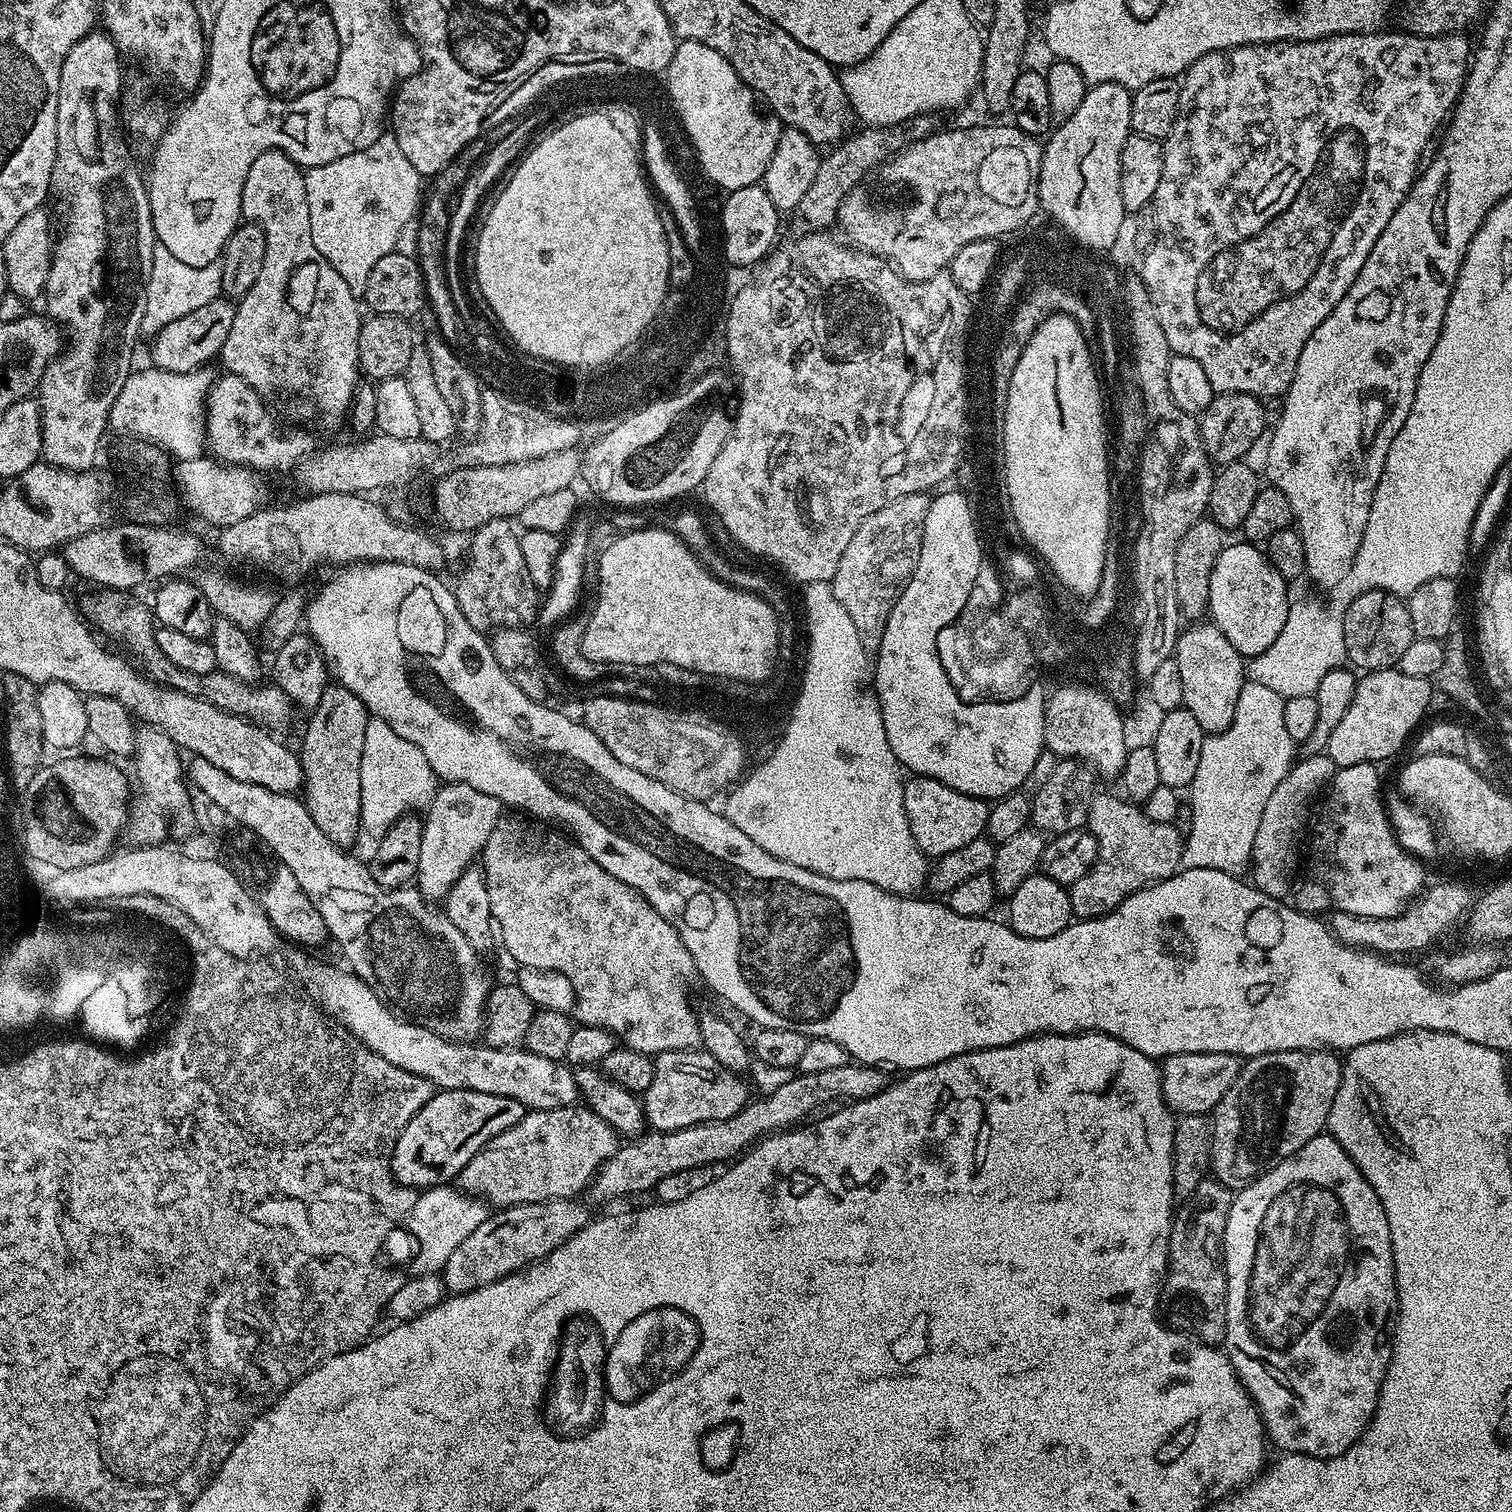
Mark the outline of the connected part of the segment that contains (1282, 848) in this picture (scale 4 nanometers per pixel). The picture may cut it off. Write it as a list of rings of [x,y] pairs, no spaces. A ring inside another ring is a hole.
[[[1308,754],[1303,758],[1293,763],[1286,778],[1278,782],[1278,790],[1270,794],[1270,802],[1266,802],[1266,810],[1262,810],[1262,822],[1258,822],[1258,834],[1254,836],[1250,880],[1269,898],[1284,894],[1280,892],[1287,890],[1288,875],[1291,874],[1292,863],[1296,860],[1295,832],[1303,826],[1304,819],[1308,816],[1308,803],[1327,789],[1336,774],[1336,763],[1326,754]]]

